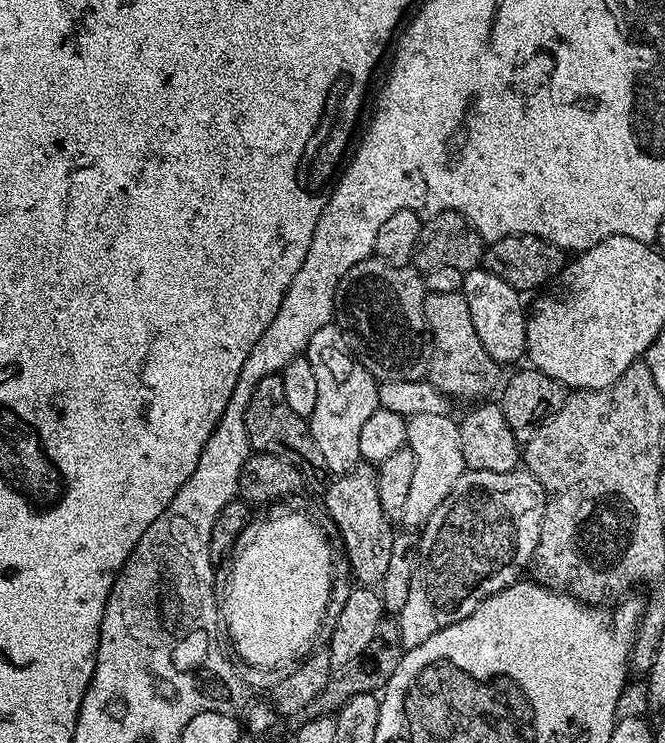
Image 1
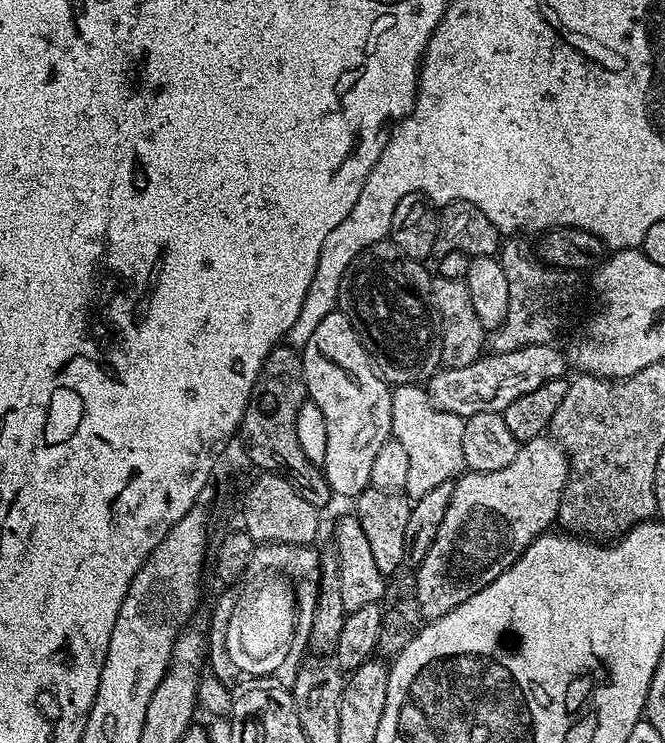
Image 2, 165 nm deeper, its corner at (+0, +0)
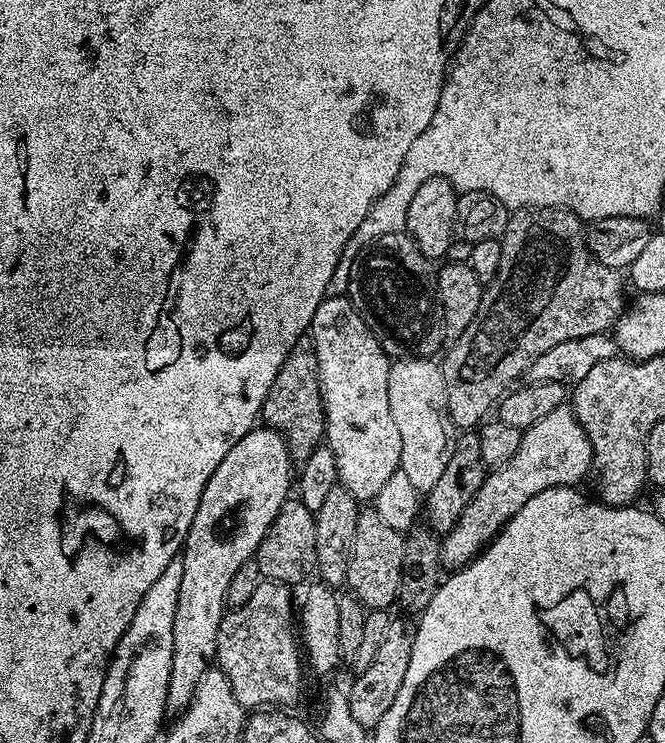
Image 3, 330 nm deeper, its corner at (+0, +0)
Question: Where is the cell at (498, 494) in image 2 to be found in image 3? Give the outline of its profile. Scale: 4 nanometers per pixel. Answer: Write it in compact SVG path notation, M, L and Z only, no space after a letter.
M567 403L558 406L546 418L534 422L534 426L523 429L518 442L518 454L506 462L506 466L493 468L487 473L482 486L474 498L462 510L458 522L441 539L440 563L445 569L455 570L472 563L492 539L506 526L506 522L530 498L551 488L571 488L579 485L579 480L589 475L592 467L592 447L590 438L576 421L576 416Z

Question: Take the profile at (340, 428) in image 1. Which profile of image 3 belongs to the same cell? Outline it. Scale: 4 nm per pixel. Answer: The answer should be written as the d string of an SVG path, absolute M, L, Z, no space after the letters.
M347 295L325 296L318 310L314 310L310 335L314 350L318 354L320 397L324 403L324 435L327 447L337 460L339 487L345 488L358 502L375 501L378 490L386 486L390 474L400 471L402 458L402 438L398 438L398 426L394 426L394 414L390 414L388 393L390 357L375 334L366 326L366 322Z

